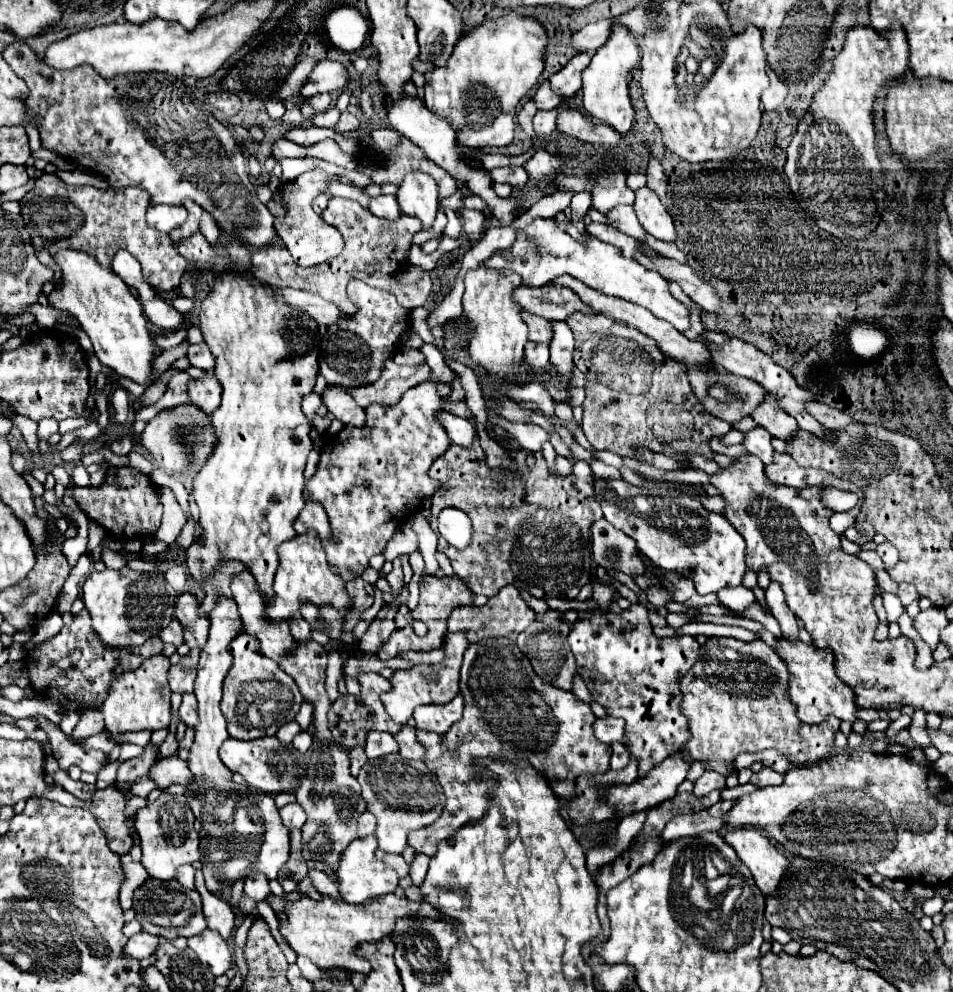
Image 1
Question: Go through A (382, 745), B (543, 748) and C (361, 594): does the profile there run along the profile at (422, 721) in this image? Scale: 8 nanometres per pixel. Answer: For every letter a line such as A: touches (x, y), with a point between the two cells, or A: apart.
A: apart
B: touches (453, 724)
C: apart

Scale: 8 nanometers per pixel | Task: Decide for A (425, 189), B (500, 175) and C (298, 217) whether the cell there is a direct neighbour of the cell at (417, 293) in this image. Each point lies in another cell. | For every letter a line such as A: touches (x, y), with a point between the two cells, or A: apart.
A: touches (415, 217)
B: apart
C: touches (328, 259)

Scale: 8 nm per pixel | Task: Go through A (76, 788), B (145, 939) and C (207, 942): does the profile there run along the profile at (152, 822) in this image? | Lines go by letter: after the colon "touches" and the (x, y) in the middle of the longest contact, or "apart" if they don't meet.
A: apart
B: apart
C: apart

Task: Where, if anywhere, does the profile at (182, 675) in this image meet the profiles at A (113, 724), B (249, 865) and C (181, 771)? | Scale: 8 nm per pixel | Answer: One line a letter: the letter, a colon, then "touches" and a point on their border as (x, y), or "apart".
A: touches (167, 679)
B: touches (193, 683)
C: apart

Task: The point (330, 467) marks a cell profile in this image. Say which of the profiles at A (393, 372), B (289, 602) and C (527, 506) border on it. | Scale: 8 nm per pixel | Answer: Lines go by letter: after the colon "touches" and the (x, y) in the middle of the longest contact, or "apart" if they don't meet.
A: touches (399, 400)
B: touches (329, 564)
C: touches (432, 477)

